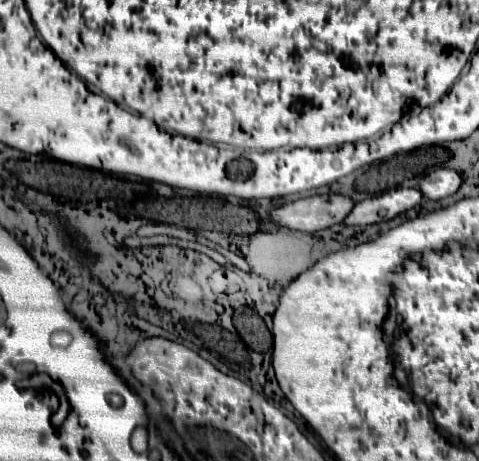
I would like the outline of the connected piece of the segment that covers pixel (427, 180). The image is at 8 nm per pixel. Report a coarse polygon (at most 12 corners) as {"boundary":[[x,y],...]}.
{"boundary":[[438,168],[420,180],[424,198],[442,200],[456,194],[462,178]]}

